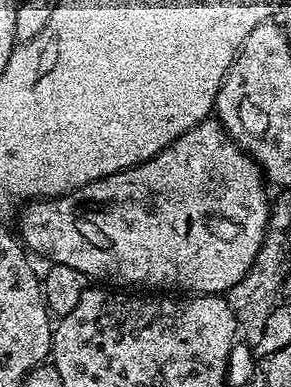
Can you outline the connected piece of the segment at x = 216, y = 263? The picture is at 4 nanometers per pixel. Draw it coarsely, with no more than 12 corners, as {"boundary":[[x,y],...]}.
{"boundary":[[217,119],[35,198],[35,257],[122,290],[224,294],[264,173]]}

